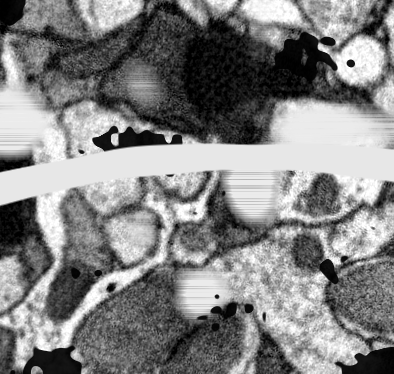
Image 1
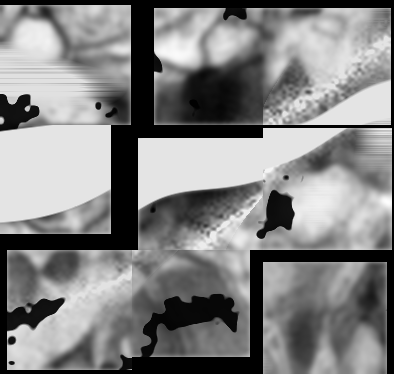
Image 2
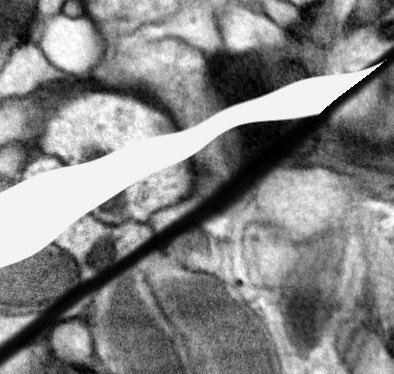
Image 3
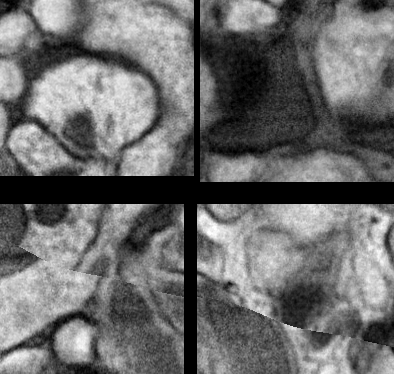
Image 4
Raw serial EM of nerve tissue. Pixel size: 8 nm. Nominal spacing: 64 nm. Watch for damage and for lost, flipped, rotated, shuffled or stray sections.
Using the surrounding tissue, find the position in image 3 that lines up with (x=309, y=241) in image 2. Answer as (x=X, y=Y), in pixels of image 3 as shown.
(x=290, y=237)

